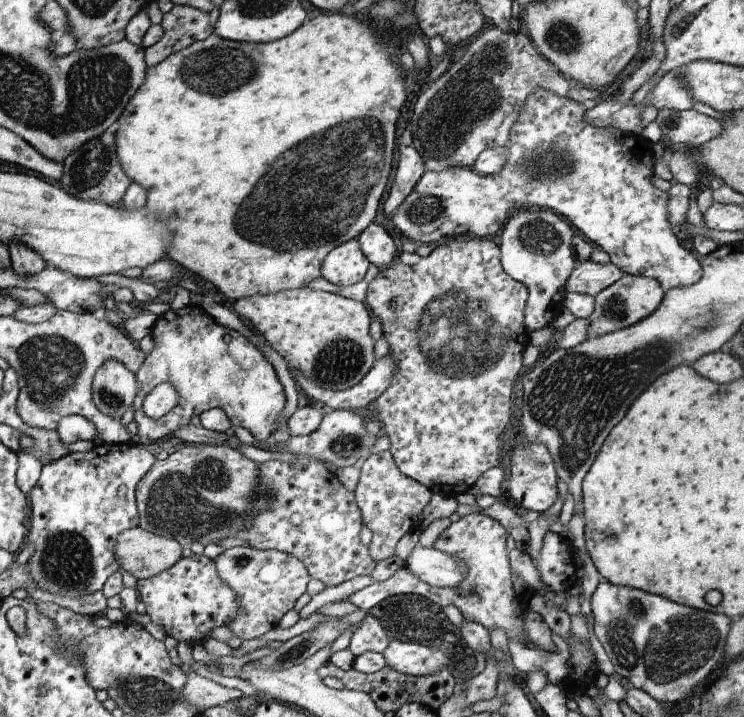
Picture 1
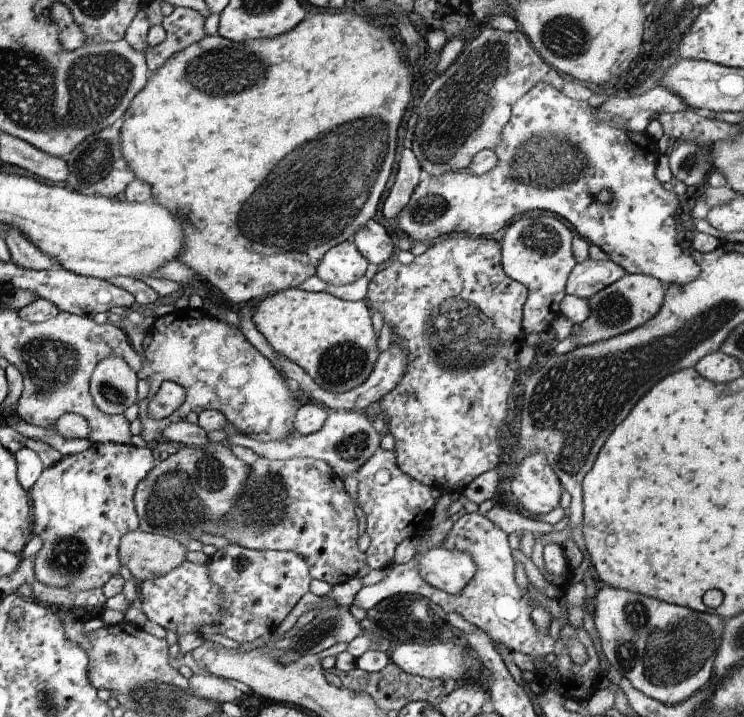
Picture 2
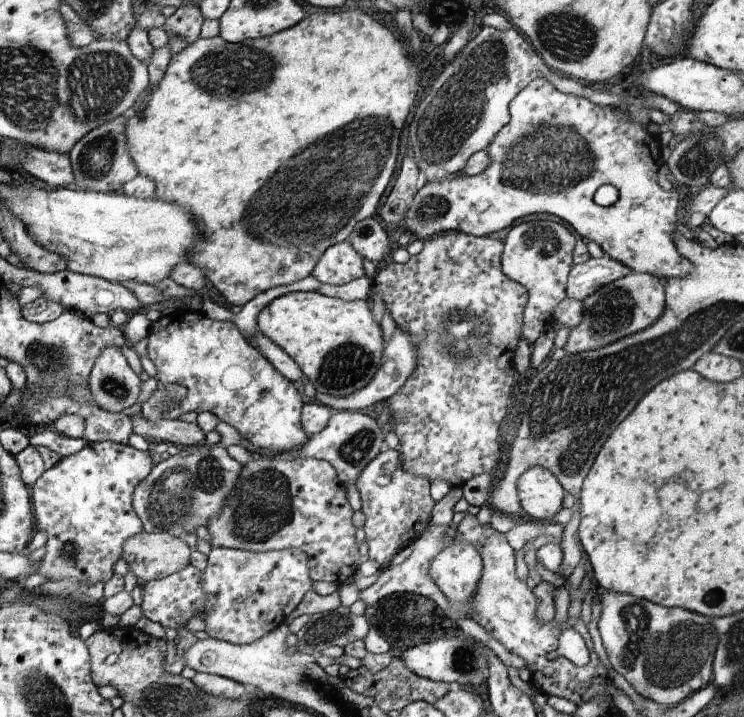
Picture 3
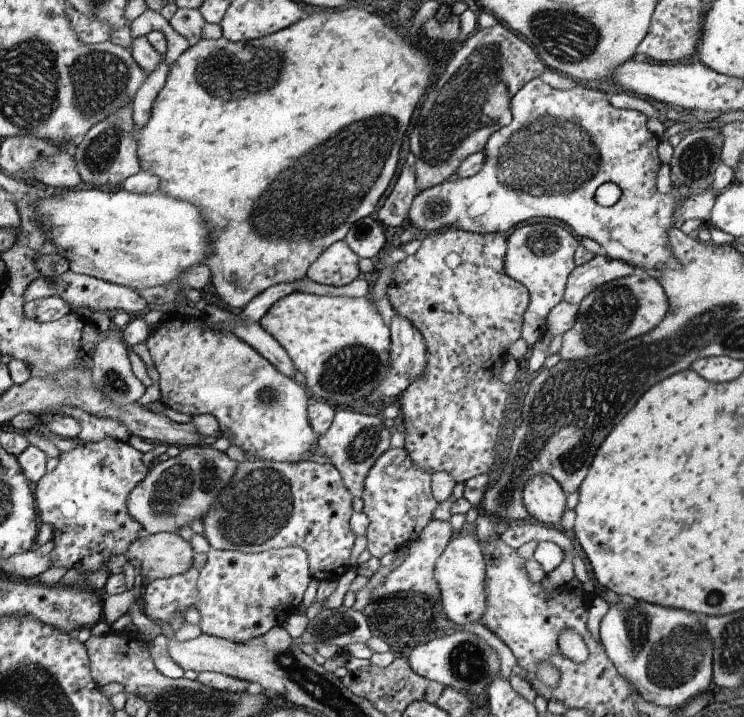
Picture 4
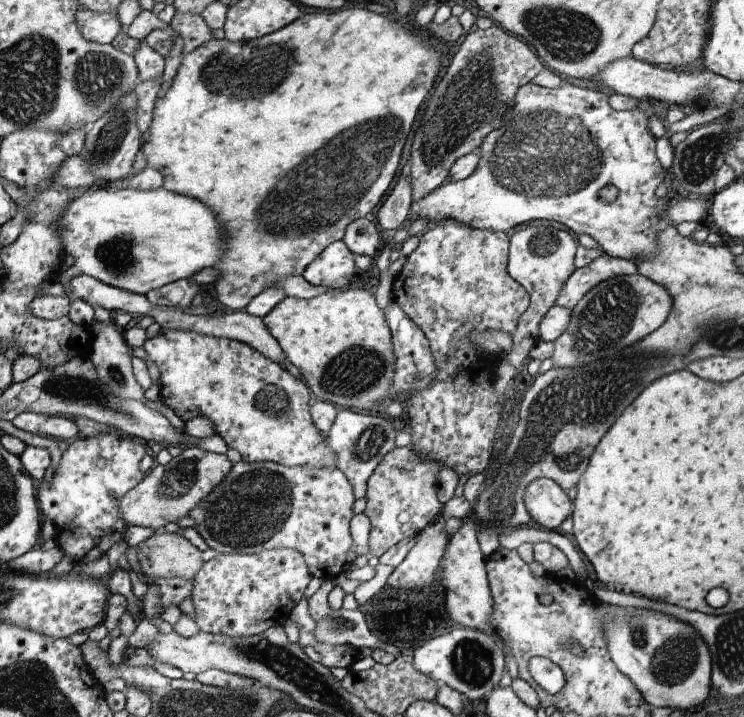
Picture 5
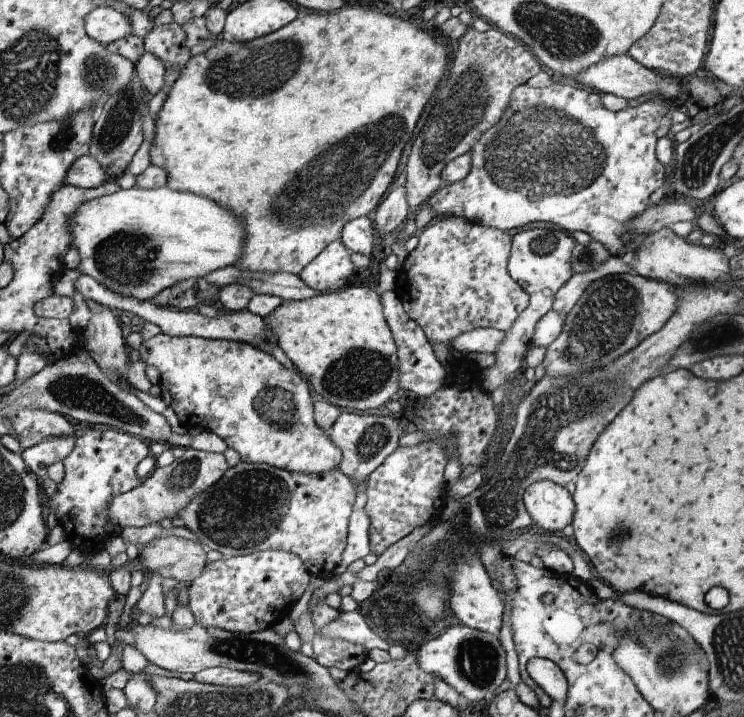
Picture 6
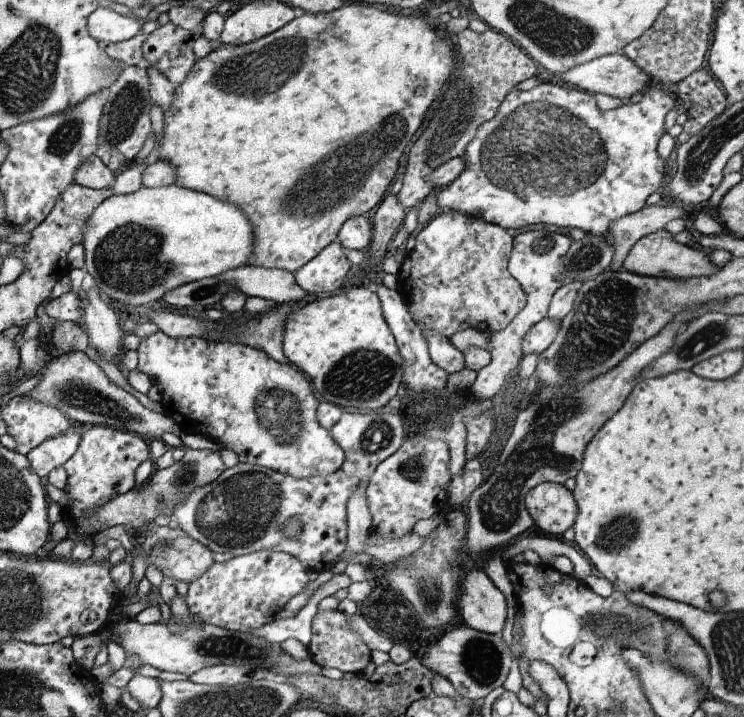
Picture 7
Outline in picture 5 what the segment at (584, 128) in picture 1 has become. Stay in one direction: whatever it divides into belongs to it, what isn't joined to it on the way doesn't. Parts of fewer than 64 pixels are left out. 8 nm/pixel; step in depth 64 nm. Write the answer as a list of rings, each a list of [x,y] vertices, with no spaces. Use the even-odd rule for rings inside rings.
[[[534,82],[525,84],[523,87],[520,87],[519,94],[514,98],[511,116],[508,122],[492,131],[490,135],[487,135],[483,140],[483,144],[478,148],[479,163],[477,169],[468,178],[461,181],[444,182],[434,192],[412,202],[411,214],[416,214],[417,218],[419,216],[428,218],[430,224],[452,219],[464,223],[473,229],[486,229],[487,231],[500,232],[512,232],[516,228],[522,227],[523,224],[532,223],[535,220],[551,220],[564,224],[565,227],[568,227],[572,232],[576,232],[577,235],[588,234],[588,236],[592,236],[608,256],[632,261],[636,260],[636,258],[650,259],[658,253],[658,234],[652,234],[650,236],[650,228],[654,226],[652,218],[656,216],[656,210],[660,210],[665,203],[668,204],[666,200],[669,200],[669,198],[658,198],[656,192],[654,192],[658,188],[658,184],[662,182],[662,178],[664,178],[664,170],[662,170],[656,154],[654,154],[654,142],[656,140],[652,138],[650,128],[648,128],[648,118],[653,114],[656,116],[655,110],[652,106],[651,110],[647,110],[644,102],[640,107],[636,107],[635,109],[617,111],[609,105],[608,95],[580,86],[567,84],[561,88],[551,89],[536,85]],[[608,184],[612,184],[612,186],[618,188],[618,198],[610,204],[602,202],[602,199],[599,197],[600,188],[602,186],[608,186]]]

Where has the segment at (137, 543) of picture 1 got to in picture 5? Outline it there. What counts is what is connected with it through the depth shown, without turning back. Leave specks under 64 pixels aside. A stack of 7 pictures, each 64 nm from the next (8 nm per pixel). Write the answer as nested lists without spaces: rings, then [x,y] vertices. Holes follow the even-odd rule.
[[[154,533],[135,547],[140,577],[147,582],[160,577],[194,578],[203,566],[202,551],[182,535]]]

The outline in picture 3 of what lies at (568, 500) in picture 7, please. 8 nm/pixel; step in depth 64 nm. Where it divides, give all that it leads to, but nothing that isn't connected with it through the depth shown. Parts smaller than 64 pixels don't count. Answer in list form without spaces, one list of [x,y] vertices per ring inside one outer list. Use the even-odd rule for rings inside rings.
[[[542,465],[524,471],[518,480],[518,500],[527,518],[550,522],[562,509],[564,489],[558,477]]]

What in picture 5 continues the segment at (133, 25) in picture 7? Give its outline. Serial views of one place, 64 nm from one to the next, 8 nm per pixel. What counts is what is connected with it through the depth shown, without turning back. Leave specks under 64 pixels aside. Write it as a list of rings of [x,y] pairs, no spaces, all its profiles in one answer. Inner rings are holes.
[[[88,9],[78,11],[75,19],[83,35],[93,43],[111,43],[120,31],[126,29],[120,23],[118,16]]]

